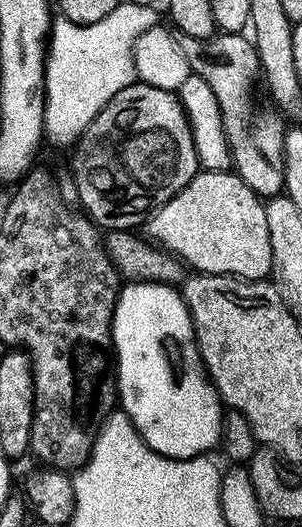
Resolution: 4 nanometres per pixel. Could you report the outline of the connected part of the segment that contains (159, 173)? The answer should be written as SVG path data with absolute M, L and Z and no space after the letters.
M132 81L125 89L121 89L110 101L97 113L97 117L86 129L78 136L79 144L75 147L75 156L71 159L71 167L75 170L73 186L78 194L80 204L94 216L99 215L143 215L154 212L156 209L168 203L174 195L184 191L189 185L189 181L194 175L198 175L201 168L199 166L199 154L195 148L195 138L191 132L191 123L187 120L187 110L183 108L183 103L175 91L166 91L155 85L147 84L142 81Z

